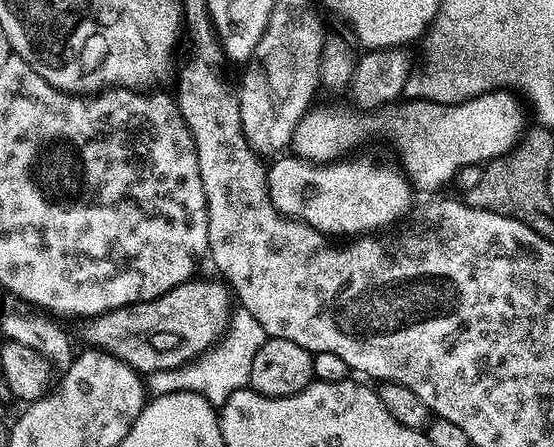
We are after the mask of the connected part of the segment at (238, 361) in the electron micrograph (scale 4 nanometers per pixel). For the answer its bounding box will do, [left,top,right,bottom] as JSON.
[144,308,266,407]

